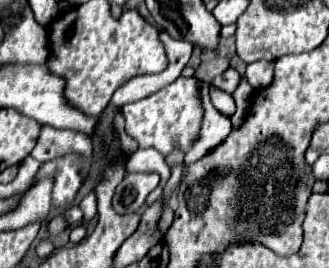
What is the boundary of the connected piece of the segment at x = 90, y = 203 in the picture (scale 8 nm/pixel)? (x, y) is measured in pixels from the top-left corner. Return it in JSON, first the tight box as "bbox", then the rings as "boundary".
{"bbox":[79,191,97,222],"boundary":[[[93,191],[83,198],[79,207],[83,210],[83,220],[85,222],[88,222],[95,217],[97,214],[97,199]]]}

